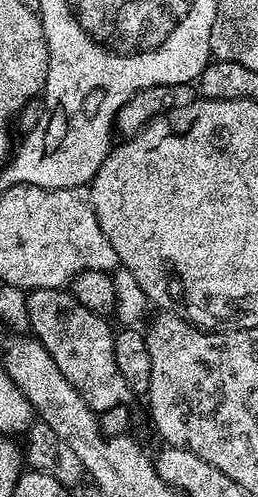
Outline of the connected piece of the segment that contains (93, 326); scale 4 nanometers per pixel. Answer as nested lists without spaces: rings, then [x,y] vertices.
[[[33,288],[24,297],[28,318],[26,321],[31,335],[40,341],[40,345],[49,352],[66,382],[82,394],[82,398],[90,405],[93,412],[99,414],[114,404],[127,405],[128,399],[133,399],[133,392],[126,386],[122,374],[118,370],[118,362],[114,362],[114,328],[108,325],[109,321],[103,316],[94,314],[94,310],[86,310],[78,298],[74,298],[71,291],[64,288]]]

